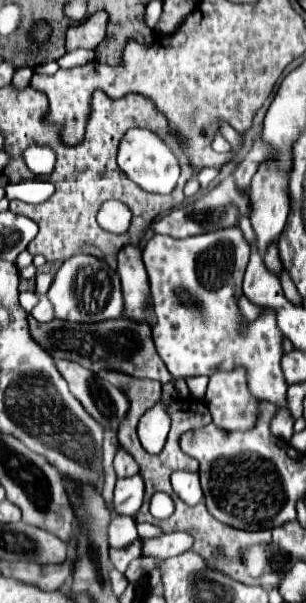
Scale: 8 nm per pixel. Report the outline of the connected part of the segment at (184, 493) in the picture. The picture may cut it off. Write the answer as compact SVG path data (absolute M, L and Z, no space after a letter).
M177 470L170 481L175 494L187 504L197 504L204 497L198 473Z

